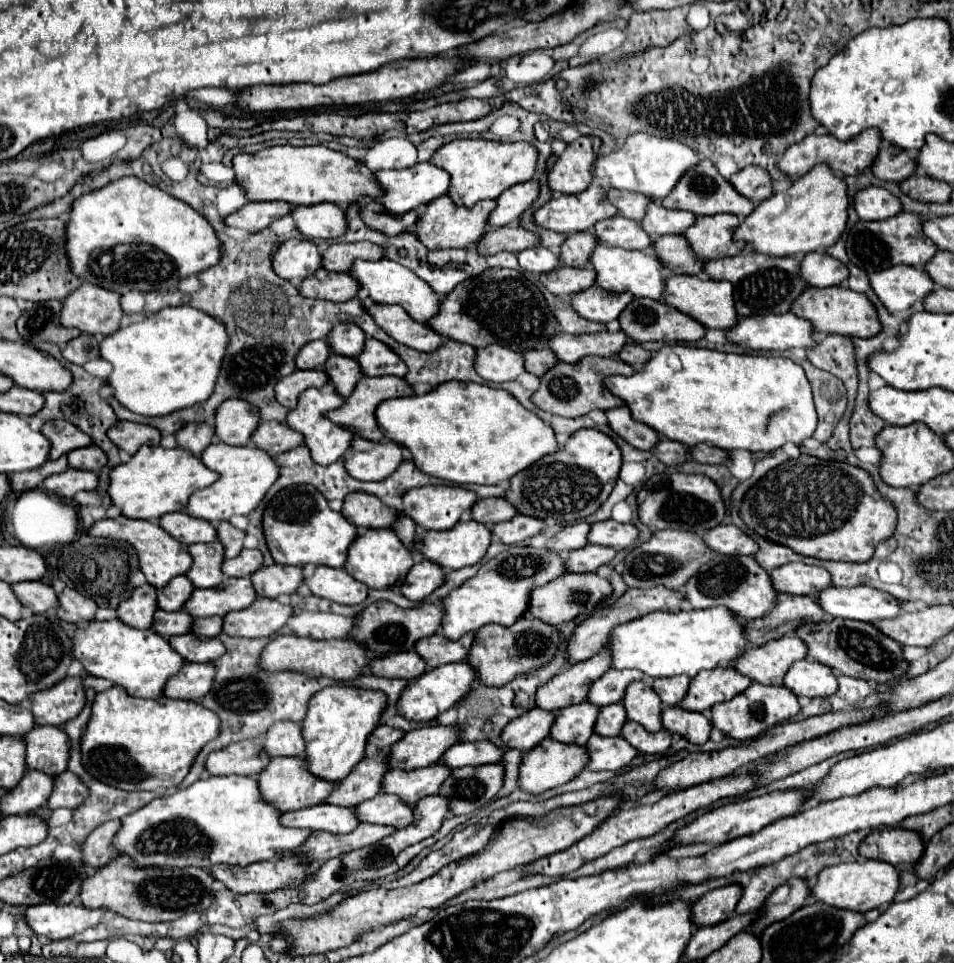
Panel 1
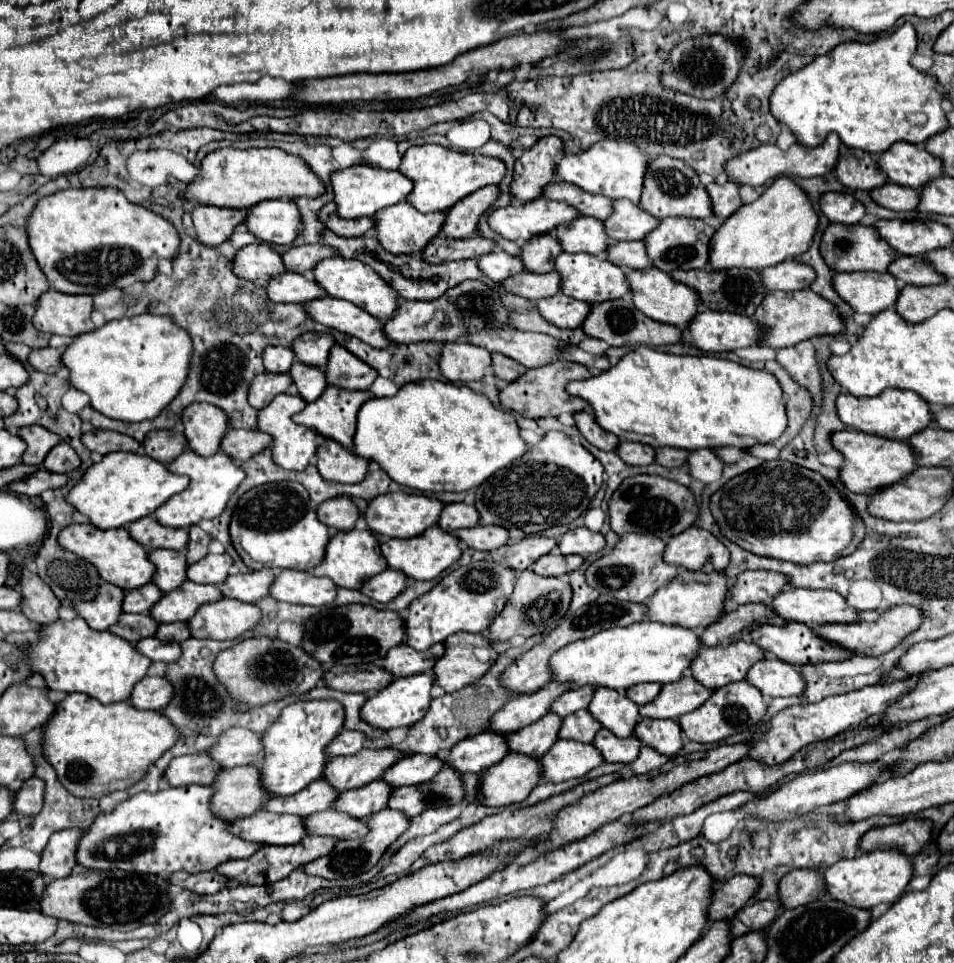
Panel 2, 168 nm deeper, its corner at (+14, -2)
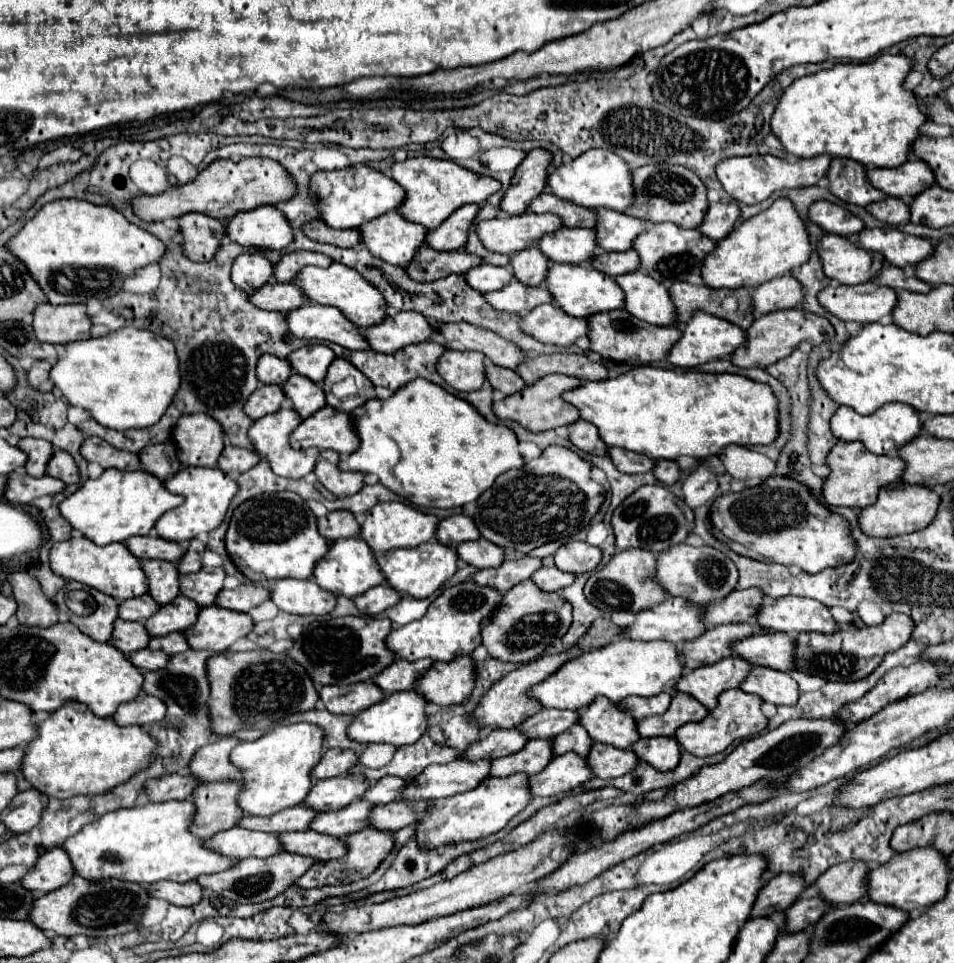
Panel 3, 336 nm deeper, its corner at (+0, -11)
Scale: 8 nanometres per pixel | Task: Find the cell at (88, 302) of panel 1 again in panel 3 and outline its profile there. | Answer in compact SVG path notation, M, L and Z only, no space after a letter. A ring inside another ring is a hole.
M38 305L32 321L34 333L42 343L70 343L90 337L90 319L84 305Z

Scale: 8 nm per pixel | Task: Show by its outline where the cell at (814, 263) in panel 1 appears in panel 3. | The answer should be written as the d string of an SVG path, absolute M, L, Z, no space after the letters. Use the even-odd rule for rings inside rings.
M784 275L756 287L752 293L754 315L766 315L772 311L780 311L786 307L796 307L802 303L802 285L794 281L794 277Z

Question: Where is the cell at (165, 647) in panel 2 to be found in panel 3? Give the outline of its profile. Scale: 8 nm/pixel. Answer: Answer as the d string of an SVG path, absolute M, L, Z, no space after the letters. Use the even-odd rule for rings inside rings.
M140 649L140 651L134 651L134 653L126 655L126 659L128 659L134 667L138 667L138 669L142 669L142 671L158 671L158 669L162 669L162 667L166 665L168 655L162 653L162 651Z

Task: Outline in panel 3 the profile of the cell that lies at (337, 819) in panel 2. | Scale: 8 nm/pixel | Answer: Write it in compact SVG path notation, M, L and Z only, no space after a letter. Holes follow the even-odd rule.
M298 831L298 833L280 833L278 841L284 851L298 853L304 857L312 857L316 861L338 859L346 853L346 847L338 837L320 835L316 831Z

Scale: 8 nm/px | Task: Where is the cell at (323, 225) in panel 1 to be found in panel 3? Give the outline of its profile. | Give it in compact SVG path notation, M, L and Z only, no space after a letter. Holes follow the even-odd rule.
M270 205L236 213L226 223L226 237L242 247L284 249L292 243L292 229L286 217Z

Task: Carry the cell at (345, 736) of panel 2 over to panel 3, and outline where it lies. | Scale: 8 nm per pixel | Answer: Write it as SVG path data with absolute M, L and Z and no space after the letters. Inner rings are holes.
M328 749L322 753L318 765L312 769L310 779L322 781L322 779L344 775L356 761L358 757L350 749Z

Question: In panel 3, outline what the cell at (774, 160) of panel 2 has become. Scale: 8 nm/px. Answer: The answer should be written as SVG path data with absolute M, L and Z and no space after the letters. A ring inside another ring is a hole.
M750 155L750 157L730 157L716 165L716 177L724 191L736 199L738 203L754 205L768 199L774 191L780 189L796 189L816 185L822 177L826 177L826 169L830 165L830 157L812 157L812 159L778 159L772 155Z

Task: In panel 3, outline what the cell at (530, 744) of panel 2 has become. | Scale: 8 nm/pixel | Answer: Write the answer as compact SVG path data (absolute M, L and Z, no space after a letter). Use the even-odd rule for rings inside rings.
M532 739L518 753L502 757L498 761L492 761L490 775L492 777L508 777L514 773L536 775L544 769L544 765L548 765L550 759L552 759L552 741Z

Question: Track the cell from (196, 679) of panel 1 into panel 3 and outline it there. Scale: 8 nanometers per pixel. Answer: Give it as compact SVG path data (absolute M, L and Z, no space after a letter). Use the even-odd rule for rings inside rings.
M144 695L140 699L122 703L120 709L116 709L116 713L112 715L112 719L116 721L116 725L152 725L162 721L162 715L166 713L166 705L162 701L158 701L158 697L150 697Z

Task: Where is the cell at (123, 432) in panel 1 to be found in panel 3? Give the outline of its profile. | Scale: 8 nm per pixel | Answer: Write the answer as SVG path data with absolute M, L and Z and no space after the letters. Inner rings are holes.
M86 437L80 449L82 457L88 463L98 463L104 469L126 469L126 471L138 471L140 469L140 459L136 453L128 451L118 451L100 437Z

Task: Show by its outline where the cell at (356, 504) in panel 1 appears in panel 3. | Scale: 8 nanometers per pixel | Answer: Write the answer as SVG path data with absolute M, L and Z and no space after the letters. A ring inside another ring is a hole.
M332 511L318 519L320 535L328 541L336 541L340 537L356 537L360 533L360 525L356 523L350 511Z

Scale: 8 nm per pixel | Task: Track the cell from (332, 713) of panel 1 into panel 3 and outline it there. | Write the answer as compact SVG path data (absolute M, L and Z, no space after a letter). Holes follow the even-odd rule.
M308 723L278 725L256 741L238 743L230 753L230 763L242 773L242 789L236 797L238 807L242 807L246 815L268 817L282 809L300 805L312 787L310 771L320 761L322 751L326 751L322 745L322 731Z

